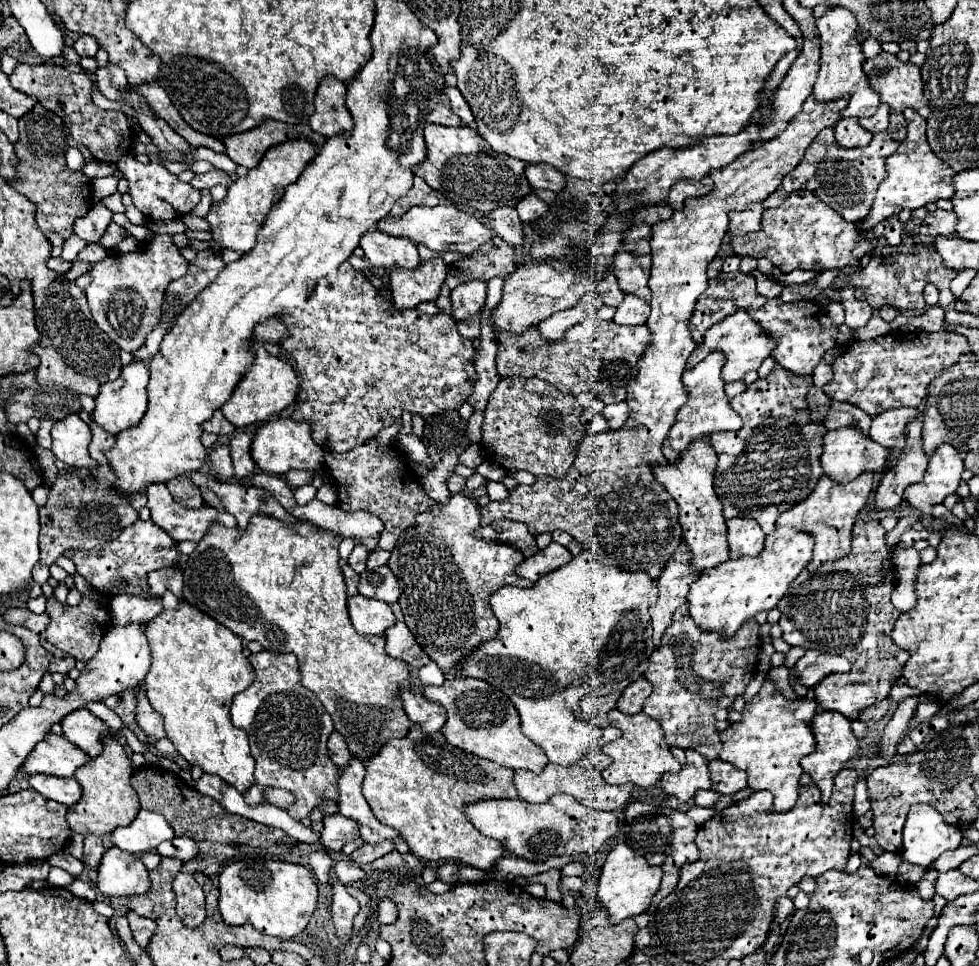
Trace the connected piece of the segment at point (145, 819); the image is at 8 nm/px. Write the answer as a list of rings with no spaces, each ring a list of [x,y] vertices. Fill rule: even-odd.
[[[141,810],[137,818],[125,826],[111,832],[113,846],[131,852],[131,854],[143,854],[153,848],[157,848],[163,840],[173,838],[173,828],[167,824],[167,820],[161,814]]]

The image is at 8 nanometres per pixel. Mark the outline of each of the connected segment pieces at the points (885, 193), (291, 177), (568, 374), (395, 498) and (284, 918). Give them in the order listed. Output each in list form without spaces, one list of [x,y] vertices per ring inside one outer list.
[[[909,112],[907,138],[901,142],[899,150],[887,158],[887,178],[879,184],[879,188],[875,192],[873,208],[867,214],[867,218],[863,218],[863,222],[861,222],[863,230],[871,230],[881,220],[885,220],[893,214],[899,214],[903,208],[915,210],[915,208],[927,206],[939,198],[951,198],[951,194],[955,192],[955,188],[951,186],[951,178],[953,178],[955,170],[933,154],[933,150],[927,144],[925,126],[927,126],[925,118],[921,118],[917,112],[913,112],[913,114]]]
[[[303,136],[293,138],[283,146],[273,146],[271,150],[267,150],[259,166],[255,170],[249,170],[247,176],[237,178],[229,188],[225,200],[221,200],[219,204],[213,204],[209,214],[205,216],[205,220],[209,220],[211,224],[211,234],[213,234],[211,248],[215,252],[221,252],[221,248],[229,248],[237,252],[253,250],[257,242],[257,234],[271,210],[273,196],[285,190],[289,184],[293,184],[301,176],[301,172],[307,168],[307,164],[313,160],[315,154],[317,154],[315,144]]]
[[[587,320],[571,326],[559,342],[547,344],[537,326],[529,326],[521,334],[497,334],[497,342],[497,370],[503,378],[541,378],[563,394],[575,396],[579,392],[591,392],[599,396],[627,386],[627,382],[637,376],[637,360],[649,344],[649,328],[645,324],[619,326],[613,320]]]
[[[377,438],[349,450],[349,452],[343,452],[343,454],[341,452],[327,452],[325,454],[325,468],[335,482],[333,486],[337,488],[339,506],[343,510],[367,510],[367,512],[375,514],[385,524],[385,530],[383,530],[381,540],[379,540],[381,550],[393,550],[393,546],[397,542],[397,536],[403,530],[407,530],[409,526],[415,524],[415,516],[421,514],[421,512],[427,512],[435,504],[435,502],[431,502],[431,498],[427,498],[427,494],[423,494],[423,490],[419,486],[419,480],[417,480],[417,474],[409,466],[407,456],[403,456],[393,444],[379,450],[379,440]]]
[[[247,858],[231,862],[219,874],[219,912],[229,926],[253,924],[261,934],[291,940],[307,928],[317,904],[317,886],[305,866],[271,860]]]

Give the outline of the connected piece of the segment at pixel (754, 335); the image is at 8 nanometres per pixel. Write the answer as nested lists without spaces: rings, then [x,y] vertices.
[[[739,310],[735,316],[725,318],[723,322],[719,322],[717,326],[711,326],[711,330],[707,330],[705,338],[703,338],[703,346],[697,346],[697,350],[691,354],[691,358],[687,360],[687,370],[693,368],[697,362],[701,362],[707,354],[711,352],[721,352],[725,356],[725,364],[721,370],[721,376],[725,382],[737,382],[743,380],[745,374],[749,370],[759,370],[759,366],[763,364],[763,360],[771,354],[773,350],[773,342],[767,338],[767,334],[749,318],[749,314],[745,310]]]

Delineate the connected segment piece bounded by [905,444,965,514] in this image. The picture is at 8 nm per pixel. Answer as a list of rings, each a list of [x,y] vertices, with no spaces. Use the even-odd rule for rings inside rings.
[[[951,444],[939,446],[929,458],[929,468],[923,480],[907,488],[905,500],[923,514],[929,514],[933,504],[941,504],[947,494],[955,494],[963,470],[961,452]]]

